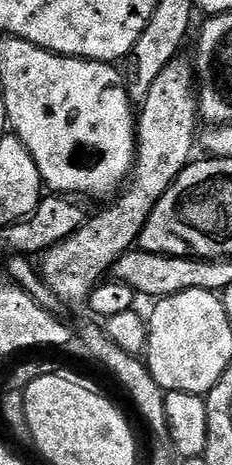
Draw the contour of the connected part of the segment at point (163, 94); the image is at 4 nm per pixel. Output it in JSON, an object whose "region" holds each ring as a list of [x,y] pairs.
{"region":[[[182,62],[165,66],[165,70],[157,74],[157,82],[149,86],[147,99],[138,109],[135,163],[121,194],[103,206],[108,208],[92,215],[72,236],[42,253],[43,279],[67,306],[87,301],[91,291],[114,269],[115,263],[136,247],[145,222],[149,222],[149,214],[153,214],[159,199],[192,163],[191,151],[197,148],[195,127],[198,124],[201,124],[201,117],[194,67]]]}

